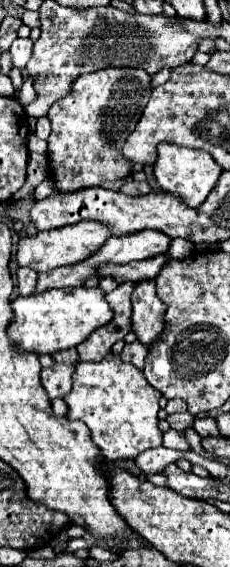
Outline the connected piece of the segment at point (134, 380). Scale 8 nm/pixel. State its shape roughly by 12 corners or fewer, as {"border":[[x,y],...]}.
{"border":[[109,353],[75,367],[65,417],[107,461],[161,445],[161,393]]}

